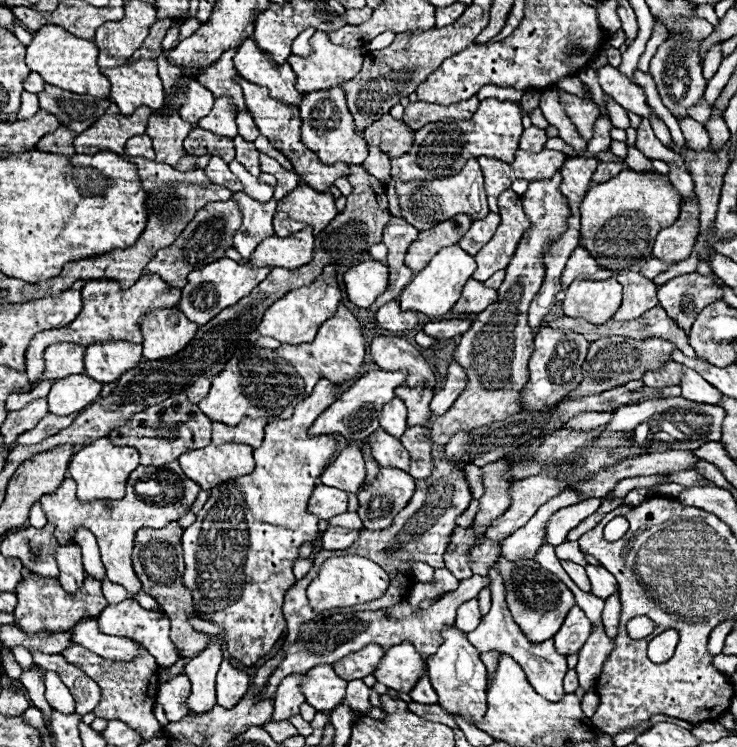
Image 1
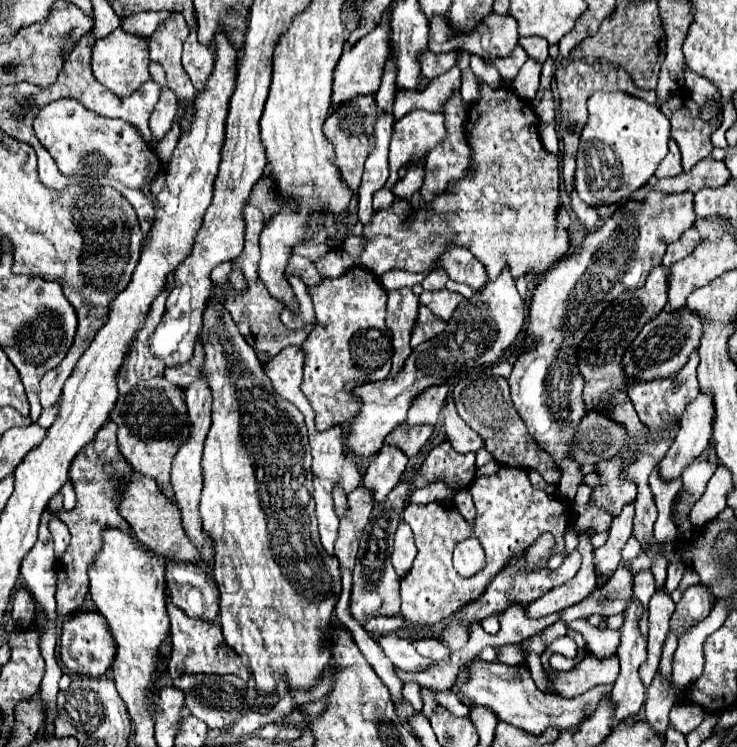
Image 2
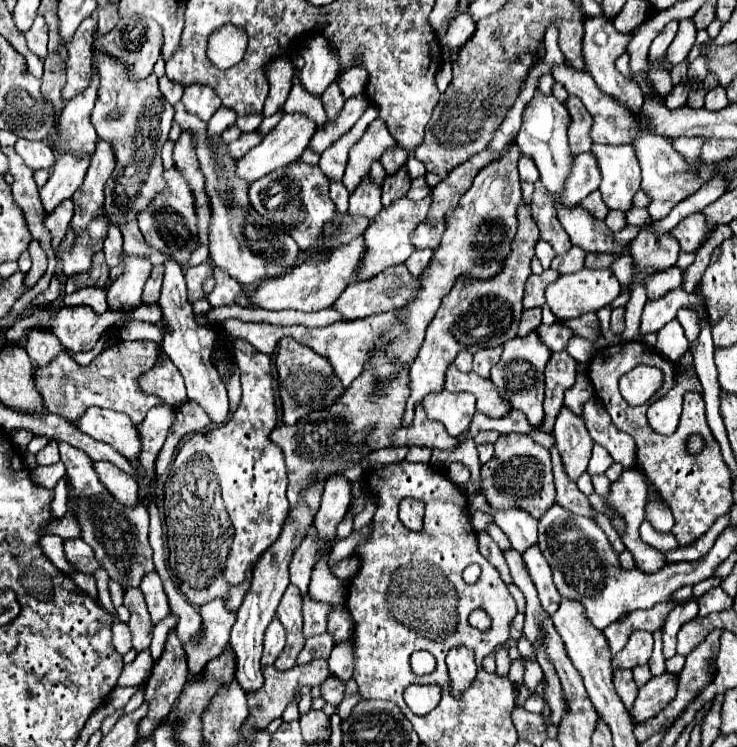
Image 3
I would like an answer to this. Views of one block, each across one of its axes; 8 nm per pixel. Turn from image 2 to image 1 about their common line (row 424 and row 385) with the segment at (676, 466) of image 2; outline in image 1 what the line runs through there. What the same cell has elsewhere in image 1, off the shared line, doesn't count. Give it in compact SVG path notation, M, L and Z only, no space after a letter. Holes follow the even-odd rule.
M684 366L684 372L682 372L682 396L686 400L692 400L692 402L700 402L700 404L718 404L720 400L720 392L708 384L698 372L694 372L692 368L686 368Z

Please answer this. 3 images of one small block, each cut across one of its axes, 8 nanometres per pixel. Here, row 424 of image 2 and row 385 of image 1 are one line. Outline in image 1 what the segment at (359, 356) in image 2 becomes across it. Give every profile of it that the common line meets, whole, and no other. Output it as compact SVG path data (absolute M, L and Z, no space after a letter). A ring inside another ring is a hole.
M320 380L320 382L314 386L314 392L312 392L304 402L300 402L300 406L296 406L292 418L270 422L270 424L264 428L264 432L266 432L266 434L264 434L264 442L262 442L258 448L254 448L254 460L256 460L254 472L252 472L252 474L246 474L246 476L240 476L240 478L234 478L234 480L228 480L228 482L220 484L218 488L214 488L212 494L210 494L210 498L208 498L208 502L204 504L204 508L200 510L200 514L196 516L196 522L194 522L192 526L184 528L182 546L184 546L186 570L184 570L184 576L182 576L182 584L190 590L190 594L192 594L192 598L194 598L192 604L194 604L194 610L196 610L198 618L210 620L210 622L220 622L220 624L224 626L224 634L218 636L216 640L222 642L222 644L226 646L226 654L228 654L230 658L234 658L236 662L240 662L240 664L244 664L244 666L254 666L264 654L268 654L268 652L272 650L272 646L278 642L278 638L280 638L282 632L286 630L286 620L284 620L284 616L282 616L282 602L284 602L284 594L286 594L286 592L294 586L294 582L296 582L296 578L294 578L294 574L292 574L292 564L294 564L294 560L298 558L298 548L300 548L304 542L314 542L316 536L318 536L318 518L316 518L314 514L308 514L308 512L306 512L306 504L308 504L308 498L312 496L312 490L314 490L316 480L320 478L320 474L324 472L324 468L328 466L328 462L330 462L330 458L332 458L332 454L334 454L334 450L336 450L336 440L334 440L332 436L314 436L314 438L310 438L310 436L308 436L308 426L312 426L312 422L334 402L350 384L352 384L352 380L346 382L346 384L340 384L340 386L334 386L334 384L328 382L328 380Z

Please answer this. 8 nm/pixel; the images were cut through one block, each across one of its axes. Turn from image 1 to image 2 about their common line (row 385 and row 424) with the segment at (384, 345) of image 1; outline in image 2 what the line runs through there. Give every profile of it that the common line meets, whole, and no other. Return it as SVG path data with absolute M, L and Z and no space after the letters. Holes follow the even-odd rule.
M448 384L436 386L436 388L426 388L414 402L412 408L408 410L408 420L406 426L414 428L418 424L428 424L434 426L438 422L438 414L444 406L444 398L448 394Z

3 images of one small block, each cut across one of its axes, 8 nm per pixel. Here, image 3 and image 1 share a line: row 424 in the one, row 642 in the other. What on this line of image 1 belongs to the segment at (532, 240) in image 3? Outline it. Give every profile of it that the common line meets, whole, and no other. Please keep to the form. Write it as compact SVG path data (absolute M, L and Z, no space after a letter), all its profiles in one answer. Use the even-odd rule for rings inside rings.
M402 642L384 652L384 658L378 662L374 670L374 676L388 688L408 694L412 686L416 686L416 682L420 680L420 674L424 672L426 666L420 654L416 654L410 642Z

